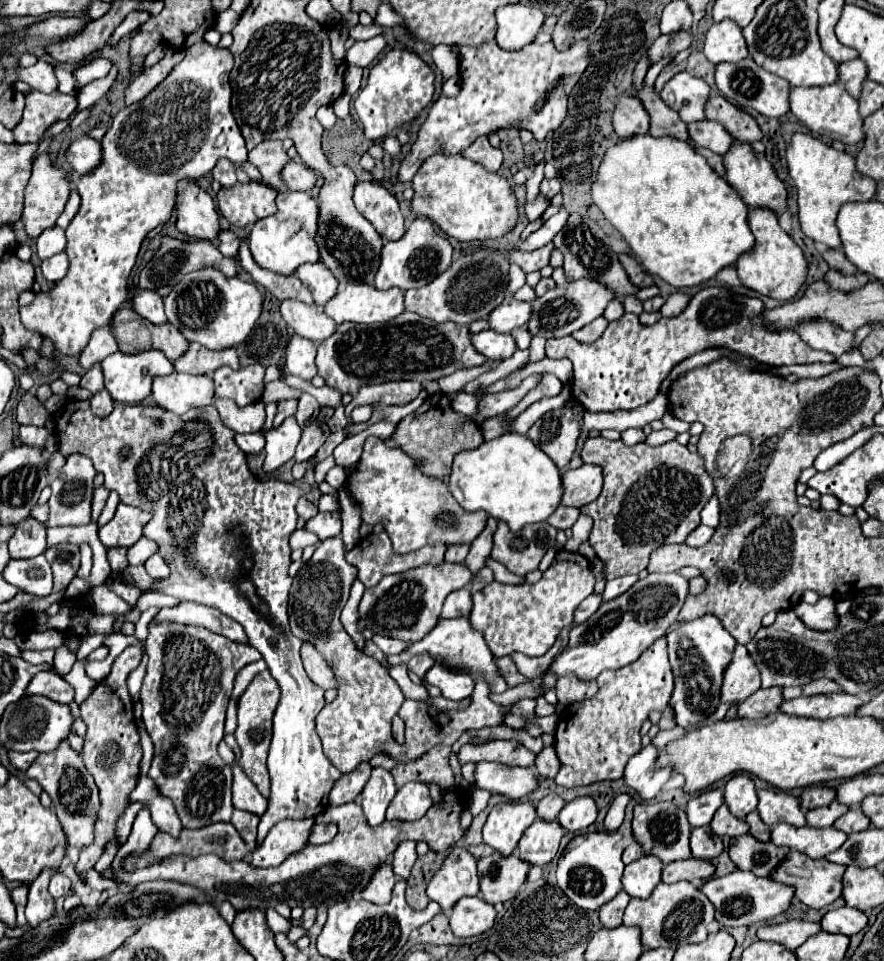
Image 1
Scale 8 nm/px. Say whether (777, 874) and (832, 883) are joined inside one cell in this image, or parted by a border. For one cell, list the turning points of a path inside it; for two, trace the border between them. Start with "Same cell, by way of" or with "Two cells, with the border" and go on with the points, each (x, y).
Same cell, by way of (818, 884)

